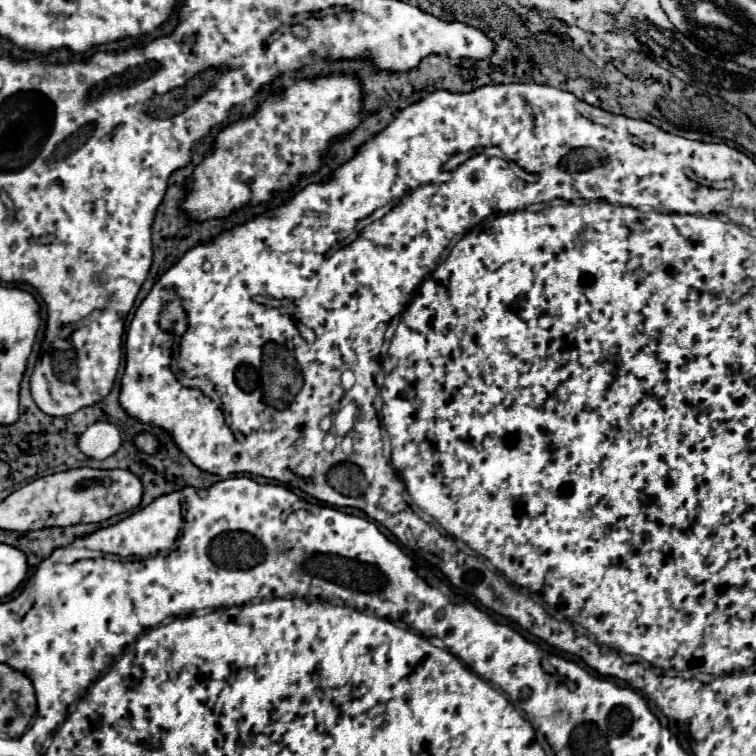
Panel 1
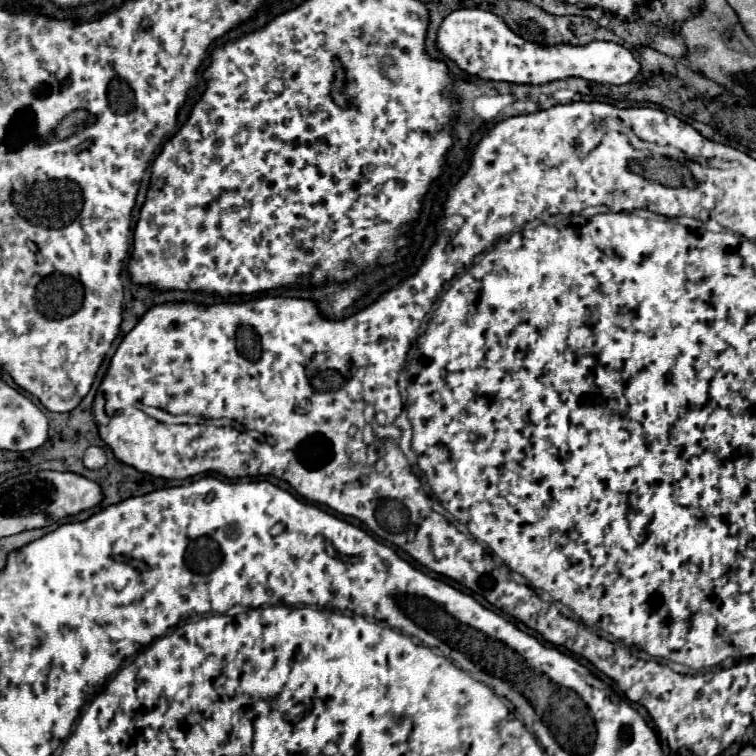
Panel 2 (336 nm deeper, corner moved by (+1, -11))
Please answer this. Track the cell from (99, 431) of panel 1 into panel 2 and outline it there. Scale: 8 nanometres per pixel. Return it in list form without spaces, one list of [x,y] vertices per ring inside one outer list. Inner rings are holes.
[[[90,446],[84,454],[84,466],[90,470],[100,470],[106,464],[106,454],[100,446]]]

